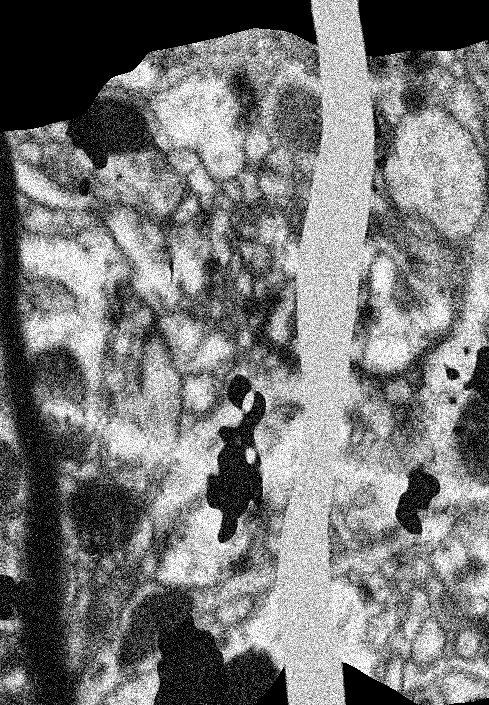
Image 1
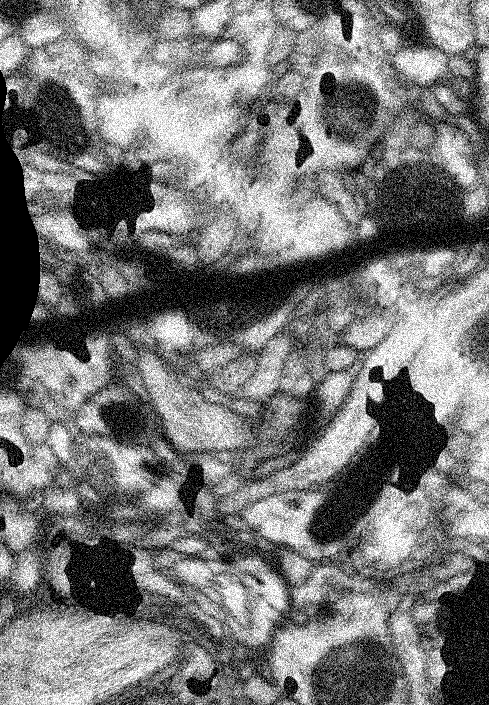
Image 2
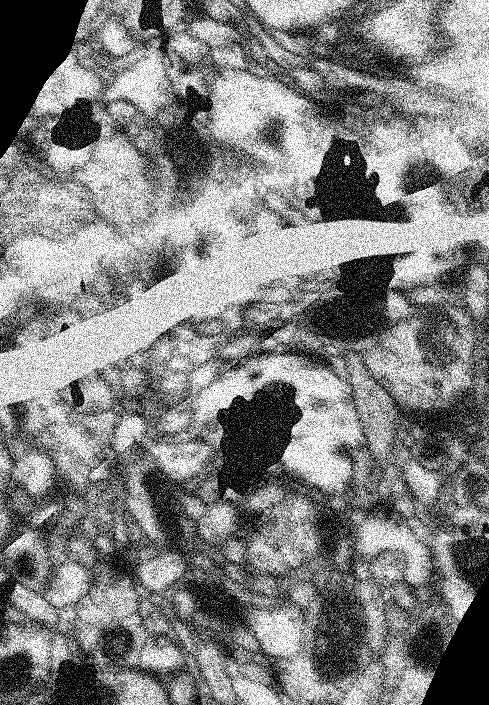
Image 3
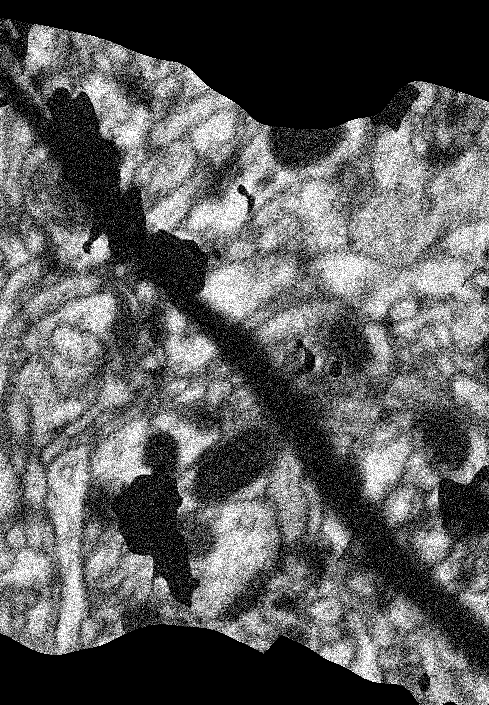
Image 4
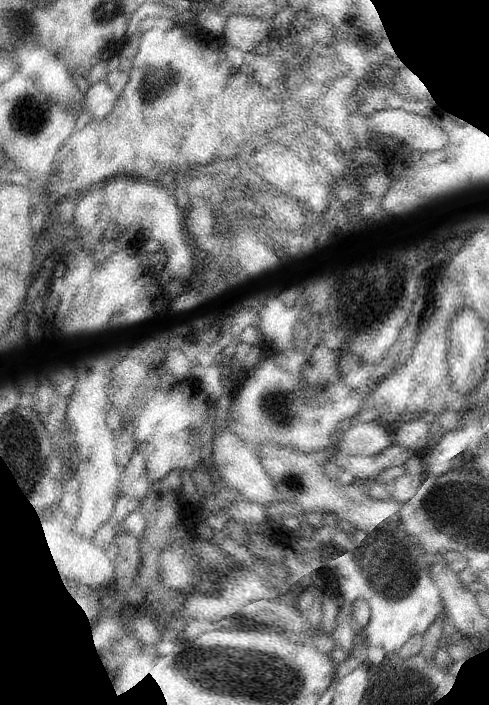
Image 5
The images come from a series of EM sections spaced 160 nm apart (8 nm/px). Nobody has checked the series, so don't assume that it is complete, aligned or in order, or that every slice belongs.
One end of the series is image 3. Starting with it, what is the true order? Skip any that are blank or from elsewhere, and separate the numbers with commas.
3, 4, 2, 1, 5

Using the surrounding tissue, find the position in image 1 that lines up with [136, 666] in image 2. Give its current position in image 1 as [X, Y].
[467, 202]

